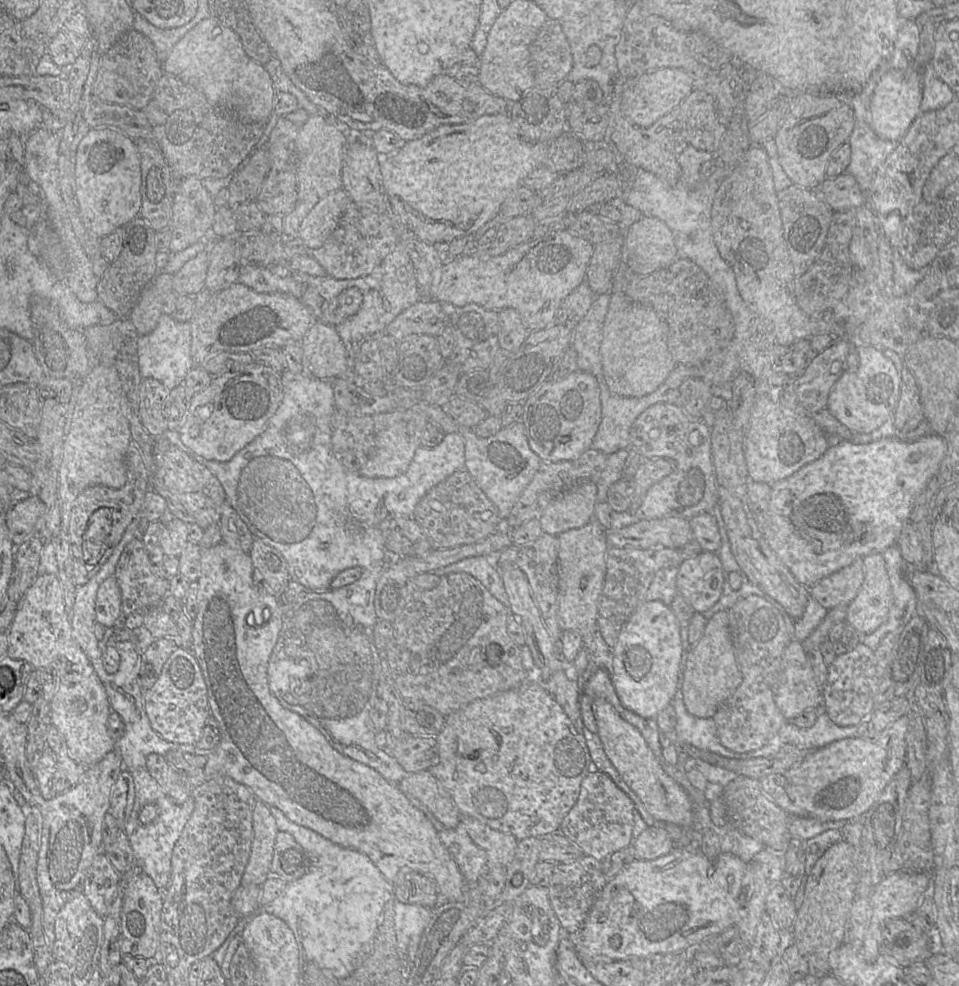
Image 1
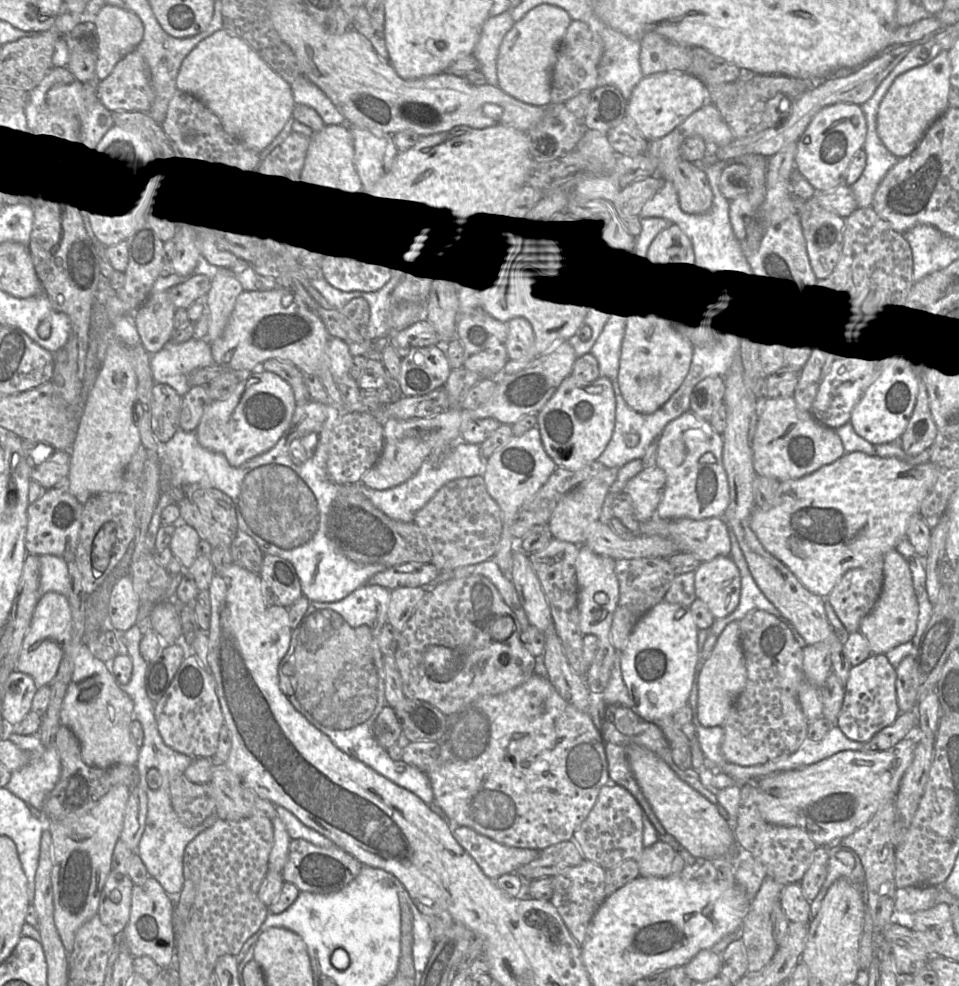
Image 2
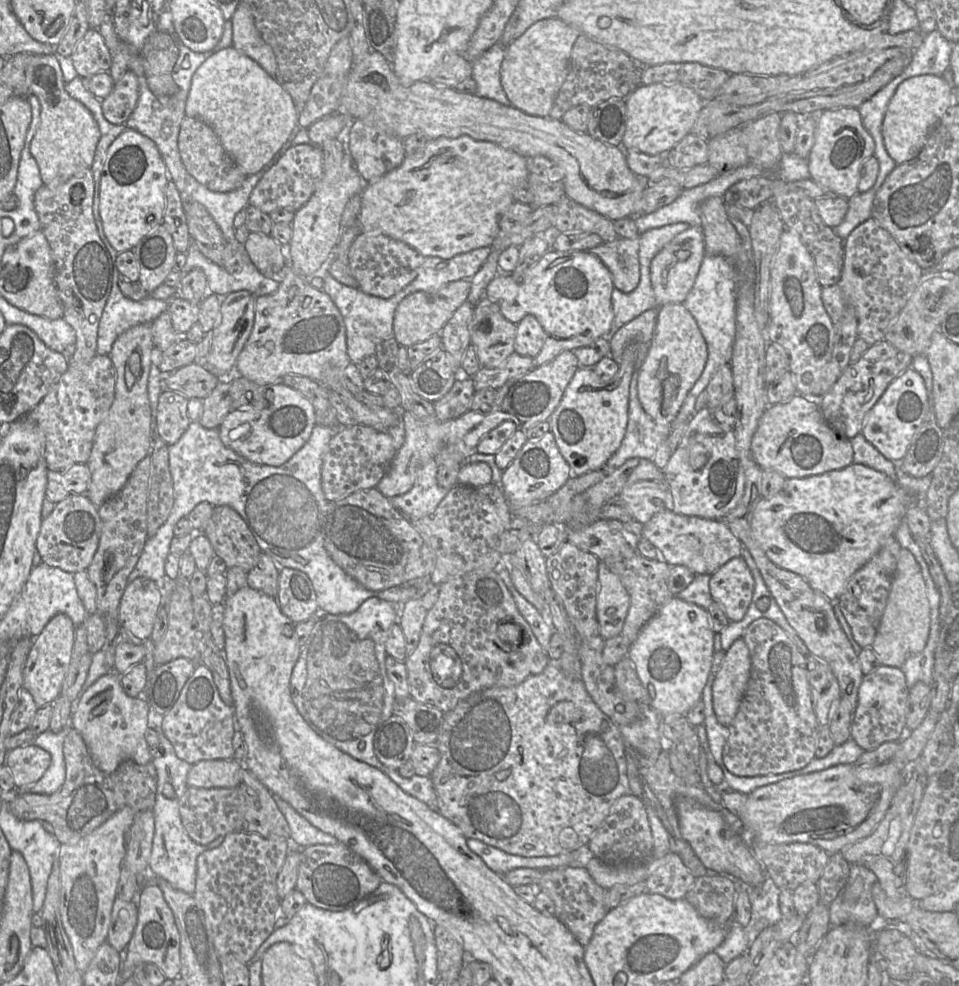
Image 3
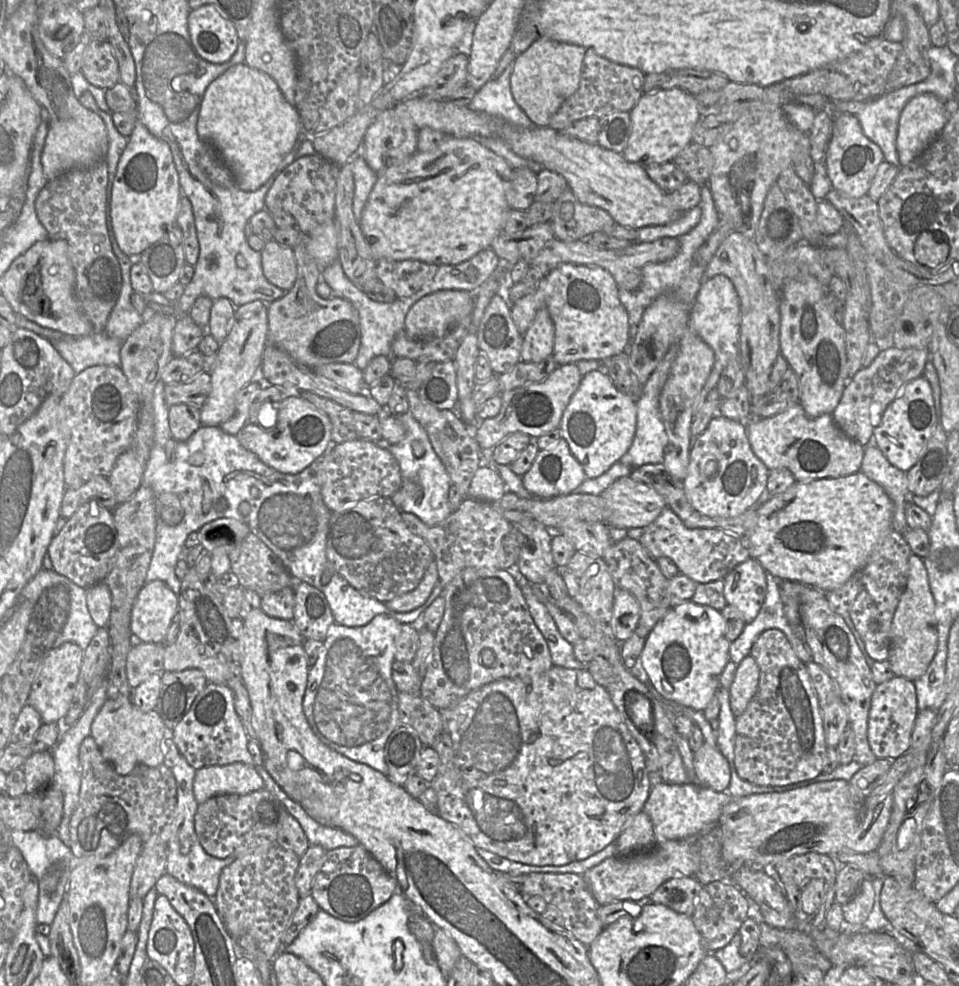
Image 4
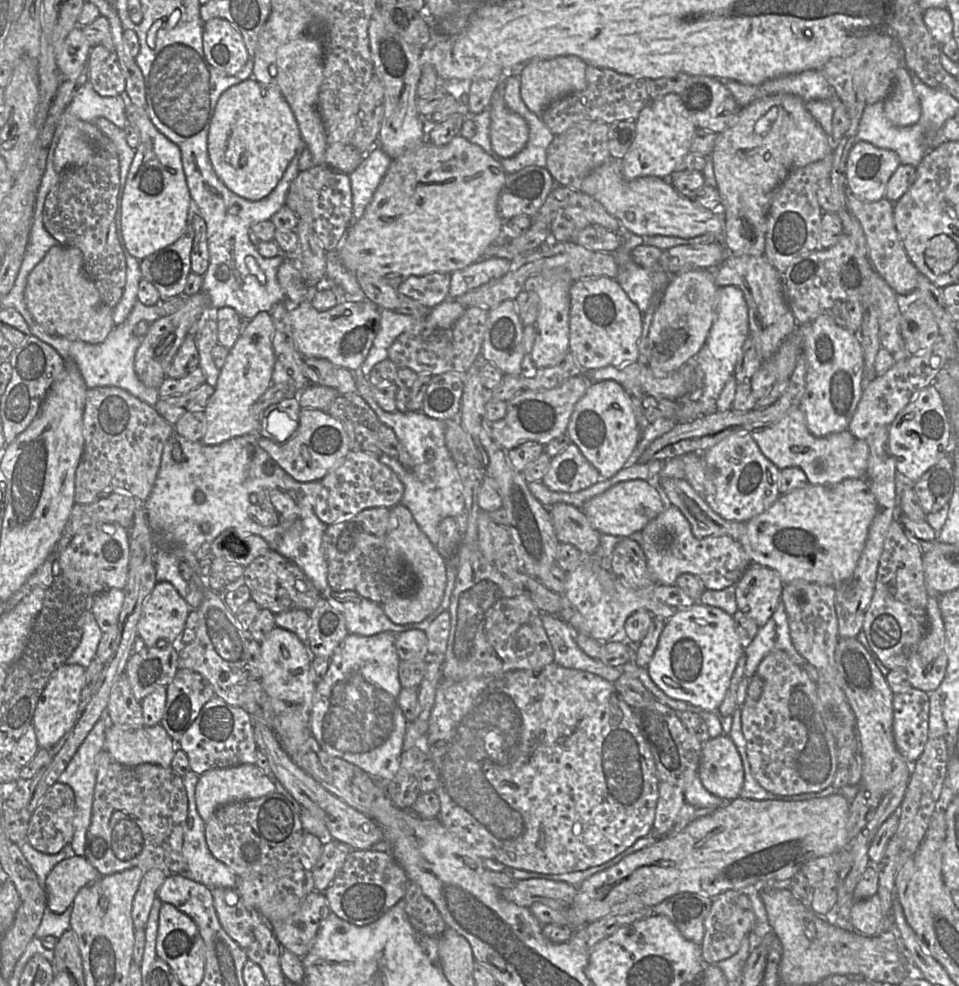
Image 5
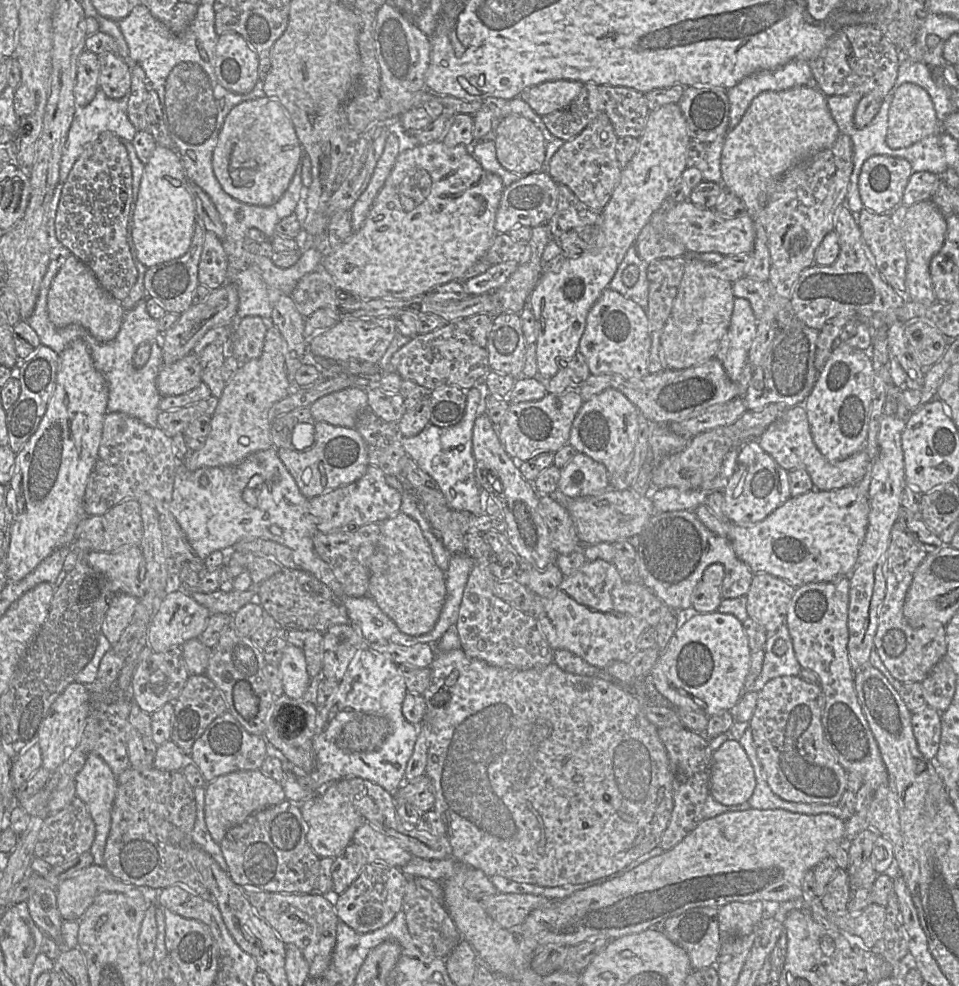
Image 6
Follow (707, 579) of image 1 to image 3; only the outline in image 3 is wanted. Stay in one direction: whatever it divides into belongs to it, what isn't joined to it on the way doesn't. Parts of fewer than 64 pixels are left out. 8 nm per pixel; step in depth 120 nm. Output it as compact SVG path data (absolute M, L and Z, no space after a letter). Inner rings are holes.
M742 557L729 560L710 576L714 603L721 606L731 622L741 621L753 598L755 581Z

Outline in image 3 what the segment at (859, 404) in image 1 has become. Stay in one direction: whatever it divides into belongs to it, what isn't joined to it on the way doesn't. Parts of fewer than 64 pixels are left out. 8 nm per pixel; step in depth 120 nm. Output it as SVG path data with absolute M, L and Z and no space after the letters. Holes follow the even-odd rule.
M908 368L889 384L876 404L866 413L861 434L886 459L893 463L900 463L928 414L925 382L913 368Z

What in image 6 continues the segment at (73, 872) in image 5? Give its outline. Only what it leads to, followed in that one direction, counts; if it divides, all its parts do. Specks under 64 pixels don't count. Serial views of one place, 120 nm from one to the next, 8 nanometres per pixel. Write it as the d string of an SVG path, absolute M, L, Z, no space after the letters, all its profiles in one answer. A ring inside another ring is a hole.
M94 863L56 887L57 906L65 921L79 920L100 893L127 893L132 889L139 890L146 900L160 906L158 896L161 890L124 882L103 865Z

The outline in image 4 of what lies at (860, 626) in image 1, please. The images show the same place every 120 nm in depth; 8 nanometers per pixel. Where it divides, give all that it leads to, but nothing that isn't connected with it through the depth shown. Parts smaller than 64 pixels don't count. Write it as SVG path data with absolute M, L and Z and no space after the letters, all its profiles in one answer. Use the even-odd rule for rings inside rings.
M912 553L909 556L909 575L907 585L902 593L893 616L890 632L891 644L889 662L896 676L915 681L926 673L938 646L938 624L935 616L936 603L930 589L928 573L923 558Z

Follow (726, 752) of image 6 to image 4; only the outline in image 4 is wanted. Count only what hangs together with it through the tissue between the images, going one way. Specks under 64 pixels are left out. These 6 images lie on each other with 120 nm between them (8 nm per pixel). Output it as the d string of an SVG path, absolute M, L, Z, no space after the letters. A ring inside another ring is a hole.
M704 743L693 754L697 780L716 792L727 792L731 780L730 766L717 746Z

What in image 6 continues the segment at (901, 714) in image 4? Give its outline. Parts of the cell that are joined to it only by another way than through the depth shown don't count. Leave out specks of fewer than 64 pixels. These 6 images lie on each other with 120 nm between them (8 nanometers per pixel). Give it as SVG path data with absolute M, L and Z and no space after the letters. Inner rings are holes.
M927 705L912 713L911 724L920 752L929 760L935 759L941 739L941 713Z

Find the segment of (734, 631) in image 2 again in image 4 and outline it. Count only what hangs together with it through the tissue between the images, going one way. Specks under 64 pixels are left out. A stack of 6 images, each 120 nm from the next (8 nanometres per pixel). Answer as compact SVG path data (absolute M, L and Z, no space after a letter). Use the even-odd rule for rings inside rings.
M751 655L736 667L733 682L728 690L730 707L737 718L747 708L759 683L759 668Z

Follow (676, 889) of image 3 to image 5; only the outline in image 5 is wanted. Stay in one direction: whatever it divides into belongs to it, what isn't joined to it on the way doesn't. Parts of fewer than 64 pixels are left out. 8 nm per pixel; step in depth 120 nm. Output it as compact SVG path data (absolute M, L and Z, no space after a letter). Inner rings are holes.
M683 892L665 899L651 913L667 917L685 939L701 945L711 902L712 898L707 896Z

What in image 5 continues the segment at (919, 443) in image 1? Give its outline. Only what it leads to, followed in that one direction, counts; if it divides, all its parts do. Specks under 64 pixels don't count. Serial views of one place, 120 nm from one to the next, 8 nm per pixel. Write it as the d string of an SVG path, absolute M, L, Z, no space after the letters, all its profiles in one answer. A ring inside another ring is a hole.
M846 479L830 485L806 483L780 495L766 511L746 522L738 541L752 563L775 571L784 584L806 581L836 586L853 574L875 514L876 499L865 479Z

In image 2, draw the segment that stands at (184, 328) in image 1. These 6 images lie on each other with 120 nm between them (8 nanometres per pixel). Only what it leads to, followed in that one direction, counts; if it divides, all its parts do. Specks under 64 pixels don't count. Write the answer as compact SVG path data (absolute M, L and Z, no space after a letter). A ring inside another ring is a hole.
M192 338L183 343L168 342L160 351L150 355L149 359L152 378L155 383L171 386L182 397L190 389L188 376L193 371L215 365L210 344L206 340Z

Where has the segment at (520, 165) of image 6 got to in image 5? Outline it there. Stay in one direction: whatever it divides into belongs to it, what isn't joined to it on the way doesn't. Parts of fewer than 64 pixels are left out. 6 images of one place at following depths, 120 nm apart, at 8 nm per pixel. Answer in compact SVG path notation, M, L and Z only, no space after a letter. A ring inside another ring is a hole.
M503 77L498 81L490 105L490 141L494 152L501 158L516 156L524 149L529 138L529 127L525 119L506 105L506 80L507 77Z

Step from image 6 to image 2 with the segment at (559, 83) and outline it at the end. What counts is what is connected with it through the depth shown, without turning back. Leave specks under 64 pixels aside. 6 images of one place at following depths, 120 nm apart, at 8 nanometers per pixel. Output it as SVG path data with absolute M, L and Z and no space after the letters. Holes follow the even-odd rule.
M540 4L515 22L498 48L497 87L525 104L549 106L552 70L557 60L559 45L571 21L565 10L550 4Z

